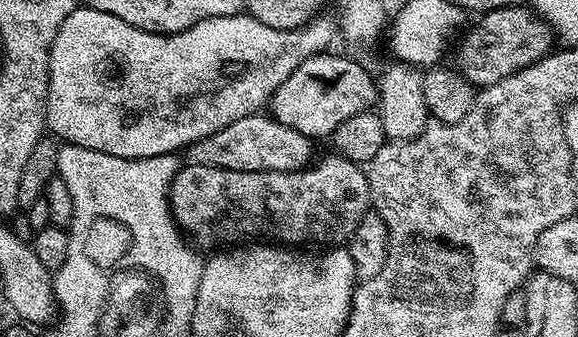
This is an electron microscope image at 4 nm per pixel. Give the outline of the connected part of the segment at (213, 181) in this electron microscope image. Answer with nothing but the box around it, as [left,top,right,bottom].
[169,155,370,250]

